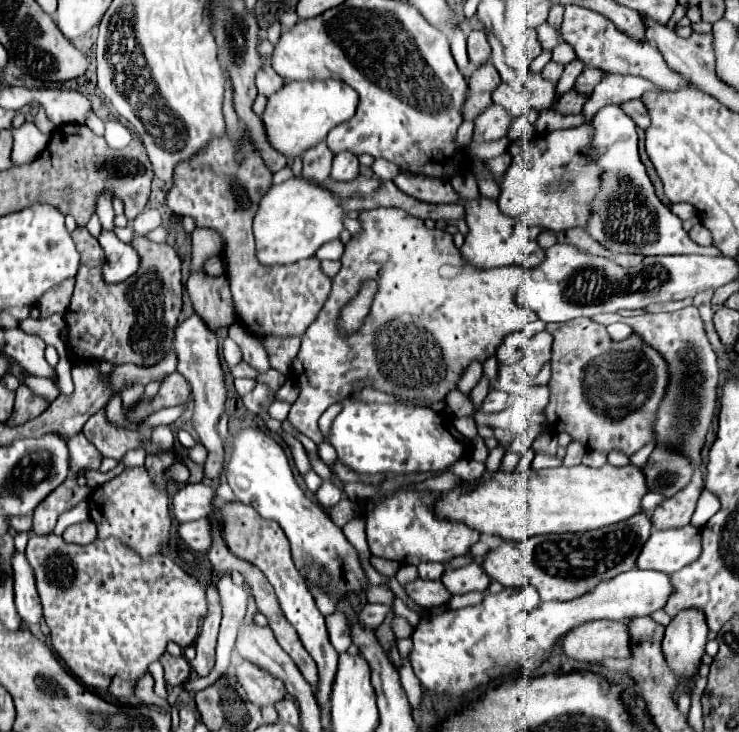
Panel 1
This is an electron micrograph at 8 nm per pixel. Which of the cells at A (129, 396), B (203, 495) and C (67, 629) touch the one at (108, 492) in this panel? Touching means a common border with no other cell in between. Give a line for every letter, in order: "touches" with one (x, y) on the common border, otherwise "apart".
A: apart
B: touches (170, 510)
C: touches (128, 545)

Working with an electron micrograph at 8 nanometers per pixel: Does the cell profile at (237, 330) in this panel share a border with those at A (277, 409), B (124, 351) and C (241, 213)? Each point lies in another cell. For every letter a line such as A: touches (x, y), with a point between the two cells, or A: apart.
A: apart
B: apart
C: touches (247, 331)

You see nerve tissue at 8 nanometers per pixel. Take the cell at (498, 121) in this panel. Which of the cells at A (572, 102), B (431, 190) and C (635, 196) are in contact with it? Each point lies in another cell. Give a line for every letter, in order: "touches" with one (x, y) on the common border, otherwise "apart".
A: apart
B: apart
C: apart

